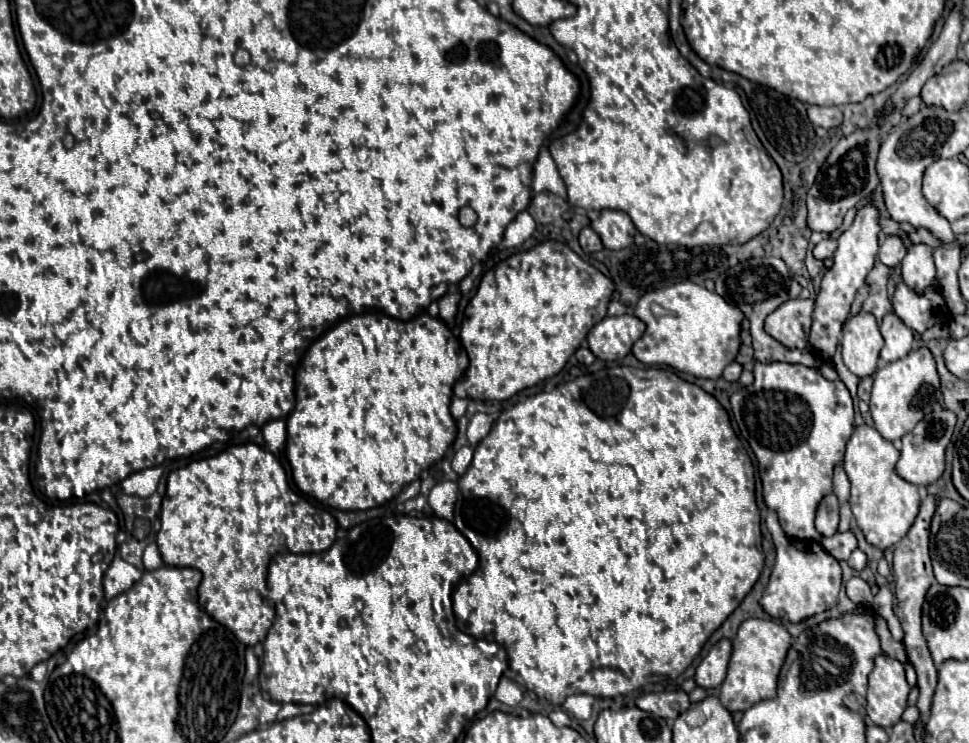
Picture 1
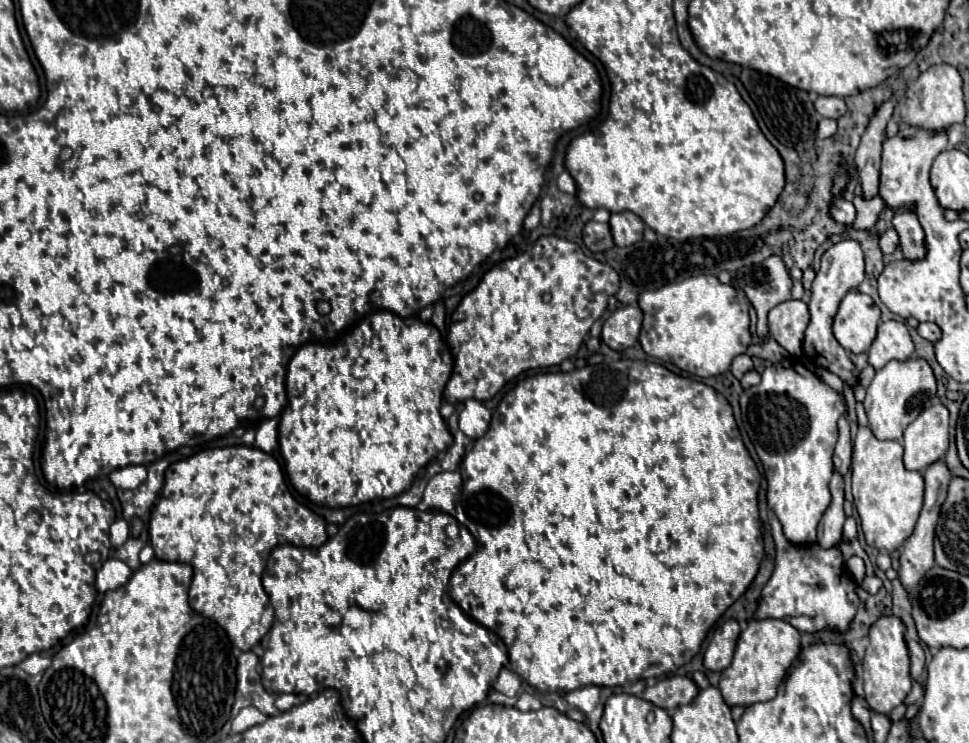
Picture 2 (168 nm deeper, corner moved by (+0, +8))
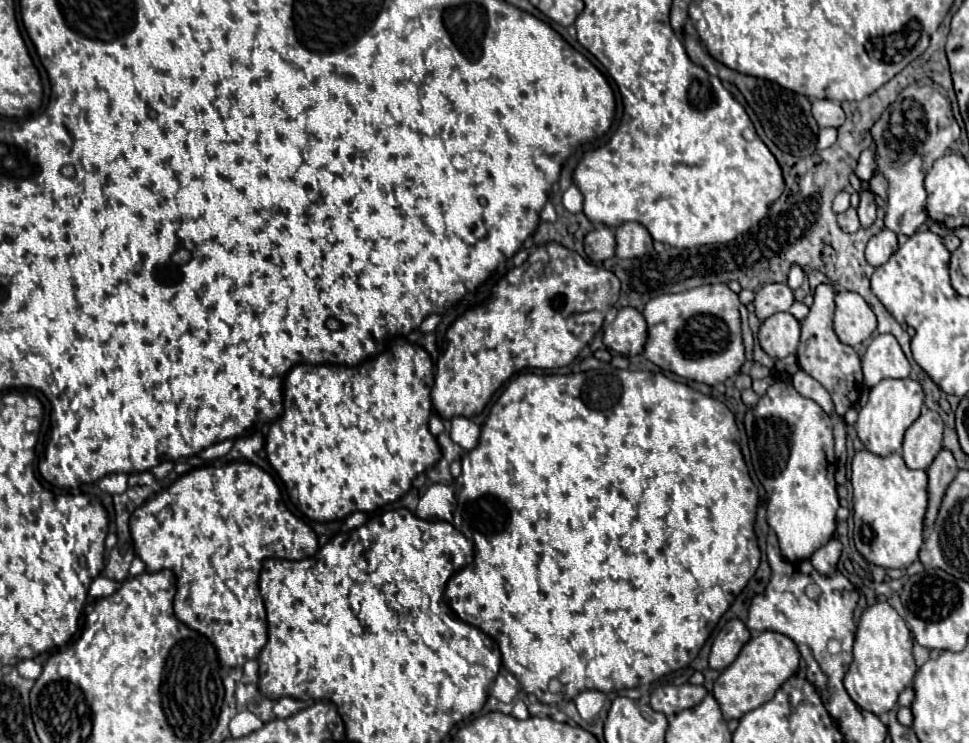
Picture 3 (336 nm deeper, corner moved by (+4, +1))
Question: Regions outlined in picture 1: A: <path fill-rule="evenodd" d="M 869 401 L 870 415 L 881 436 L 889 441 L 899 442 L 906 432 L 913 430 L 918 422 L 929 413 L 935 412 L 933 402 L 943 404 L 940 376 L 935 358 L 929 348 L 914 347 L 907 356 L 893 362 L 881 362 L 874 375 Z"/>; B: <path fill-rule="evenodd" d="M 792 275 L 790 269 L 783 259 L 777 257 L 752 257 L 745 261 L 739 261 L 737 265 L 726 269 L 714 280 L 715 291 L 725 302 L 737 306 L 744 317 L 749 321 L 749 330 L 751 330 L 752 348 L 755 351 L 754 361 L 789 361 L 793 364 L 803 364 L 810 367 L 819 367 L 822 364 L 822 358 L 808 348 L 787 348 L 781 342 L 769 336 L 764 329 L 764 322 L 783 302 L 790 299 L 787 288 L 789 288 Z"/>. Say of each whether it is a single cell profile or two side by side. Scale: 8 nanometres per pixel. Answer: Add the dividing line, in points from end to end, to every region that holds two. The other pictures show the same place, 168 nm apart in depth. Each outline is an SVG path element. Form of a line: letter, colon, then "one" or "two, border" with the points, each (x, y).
A: one
B: one

